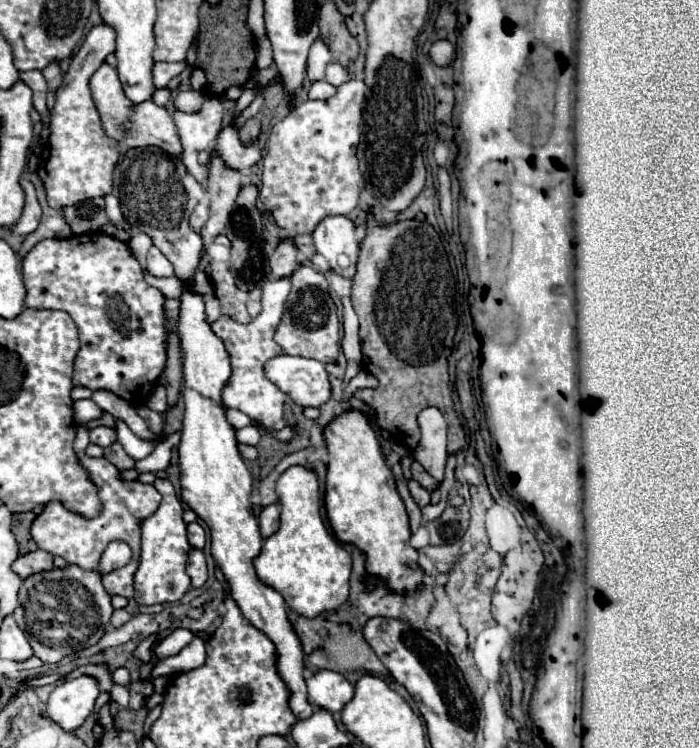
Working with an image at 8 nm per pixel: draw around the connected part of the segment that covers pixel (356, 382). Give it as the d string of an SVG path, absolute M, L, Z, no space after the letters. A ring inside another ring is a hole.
M361 371L361 373L357 373L351 381L349 381L349 385L345 387L345 399L349 399L357 389L363 388L376 388L379 385L377 379L366 371Z

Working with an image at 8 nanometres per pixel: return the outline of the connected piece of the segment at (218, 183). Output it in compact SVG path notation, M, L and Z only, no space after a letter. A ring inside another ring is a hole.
M219 155L213 157L209 167L209 179L207 179L207 193L211 199L211 217L201 231L205 247L209 247L213 237L221 235L223 229L226 229L230 223L235 199L241 191L241 177L243 175L227 167Z

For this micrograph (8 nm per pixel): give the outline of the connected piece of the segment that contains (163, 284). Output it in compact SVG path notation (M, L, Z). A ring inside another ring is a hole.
M143 271L143 277L147 281L147 285L159 289L167 299L175 299L179 297L179 279L177 277L167 277L167 279L157 279L153 275L149 275L147 271Z

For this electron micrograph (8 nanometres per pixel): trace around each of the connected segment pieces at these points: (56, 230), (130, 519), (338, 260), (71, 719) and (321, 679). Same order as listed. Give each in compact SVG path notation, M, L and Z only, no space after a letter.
M31 173L29 179L31 179L31 183L35 185L37 199L39 199L39 205L41 205L41 209L43 209L43 219L41 219L37 231L25 237L25 241L23 241L23 245L21 245L21 251L19 251L21 257L25 257L25 255L27 255L39 241L43 241L43 239L69 239L69 237L73 235L73 231L71 231L71 227L67 225L63 213L57 211L57 209L51 209L51 207L47 205L45 187L43 187L39 175L37 175L37 173Z
M83 425L77 427L77 437L73 443L73 451L77 455L77 463L87 471L89 481L97 487L97 495L101 501L101 513L93 519L87 519L79 513L69 511L61 501L51 501L45 505L43 513L35 519L31 527L31 535L39 549L49 551L51 555L63 557L67 563L79 565L83 569L97 569L99 559L105 551L105 547L111 541L125 541L133 557L125 567L119 567L103 577L103 585L109 595L123 595L127 599L133 597L133 575L139 567L139 549L141 549L141 523L149 515L153 515L161 503L161 493L153 485L143 485L139 481L123 481L119 477L119 469L111 465L107 459L93 459L85 455L85 449L89 445L89 429Z
M325 217L313 233L313 243L317 253L329 261L331 271L355 273L359 245L353 221L347 217Z
M77 677L59 683L43 709L43 715L65 731L75 731L93 713L99 687L93 677Z
M317 671L307 679L307 701L331 713L341 711L353 699L351 683L335 671Z

